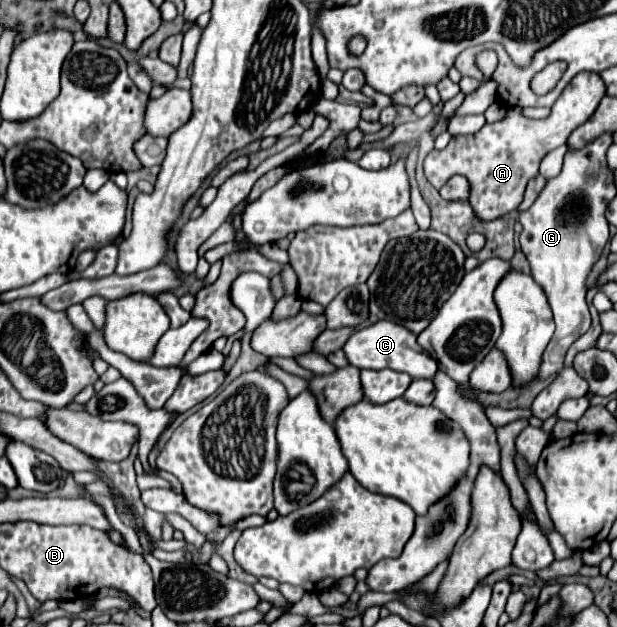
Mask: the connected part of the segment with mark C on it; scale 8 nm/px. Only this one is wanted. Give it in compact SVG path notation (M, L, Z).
M380 320L368 328L360 328L356 330L356 334L352 334L348 338L348 342L344 344L344 354L348 358L348 362L356 368L368 368L368 370L380 370L380 368L392 368L396 372L406 372L412 378L434 378L438 364L432 356L424 354L424 350L420 348L420 344L416 342L416 334L412 334L408 328L396 324L396 322L388 322L388 320Z

